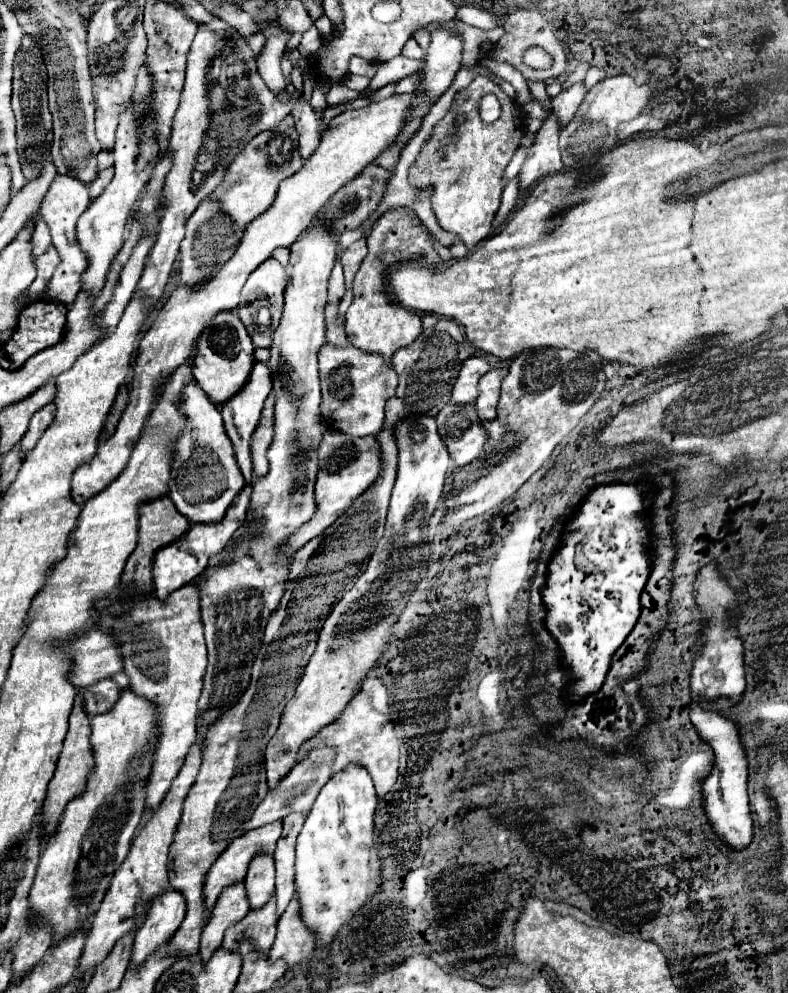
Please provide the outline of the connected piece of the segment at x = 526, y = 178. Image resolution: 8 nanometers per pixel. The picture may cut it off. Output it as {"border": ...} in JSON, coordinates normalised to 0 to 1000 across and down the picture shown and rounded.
{"border":[[[697,113],[689,127],[679,135],[679,143],[671,147],[669,161],[666,161],[666,165],[659,173],[661,193],[674,189],[684,179],[704,175],[714,169],[712,153],[709,153],[709,147],[707,147],[709,131],[712,131],[709,119],[702,113]]]}

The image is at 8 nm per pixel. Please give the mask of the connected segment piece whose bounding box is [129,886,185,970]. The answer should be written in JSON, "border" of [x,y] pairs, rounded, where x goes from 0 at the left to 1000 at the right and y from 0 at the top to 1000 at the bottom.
{"border":[[[214,892],[212,898],[207,898],[194,906],[184,931],[171,941],[164,977],[179,973],[194,959],[199,959],[199,955],[204,955],[212,947],[217,947],[222,935],[227,935],[227,931],[232,928],[232,922],[235,922],[235,906],[232,902],[227,902],[227,898],[222,898]]]}

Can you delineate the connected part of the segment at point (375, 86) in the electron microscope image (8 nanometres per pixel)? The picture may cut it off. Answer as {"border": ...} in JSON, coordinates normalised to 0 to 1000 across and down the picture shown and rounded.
{"border":[[[504,56],[499,60],[494,60],[494,62],[484,62],[481,68],[478,68],[478,75],[473,77],[466,91],[477,92],[486,89],[489,85],[494,85],[494,83],[506,83],[509,79],[533,70],[537,65],[537,59],[523,60],[511,58],[511,56]]]}

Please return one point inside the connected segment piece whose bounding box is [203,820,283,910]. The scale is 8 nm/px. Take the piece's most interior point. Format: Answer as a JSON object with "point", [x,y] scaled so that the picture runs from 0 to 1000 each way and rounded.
{"point":[293,874]}

